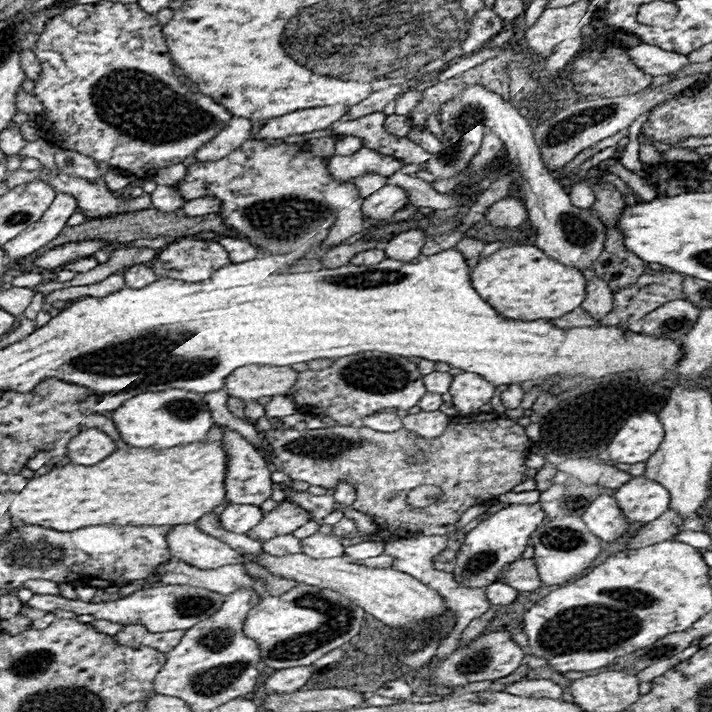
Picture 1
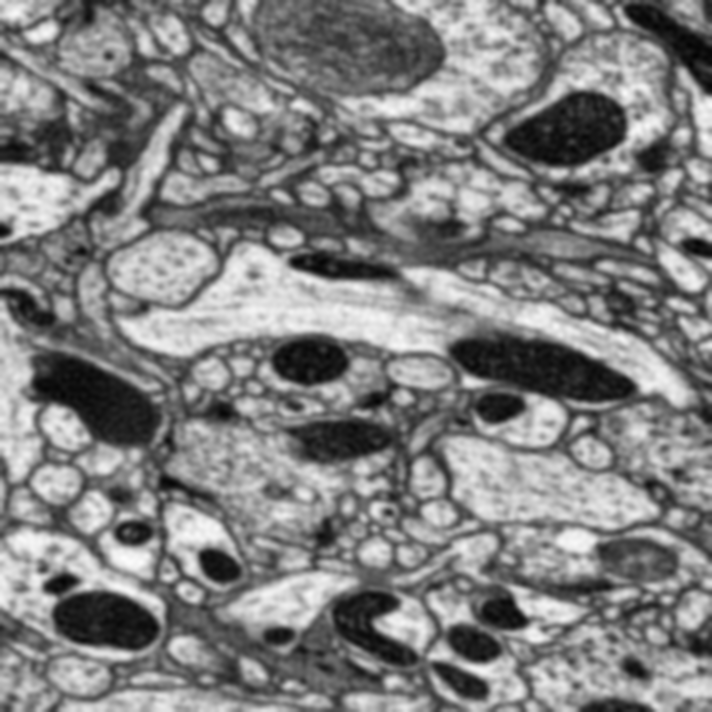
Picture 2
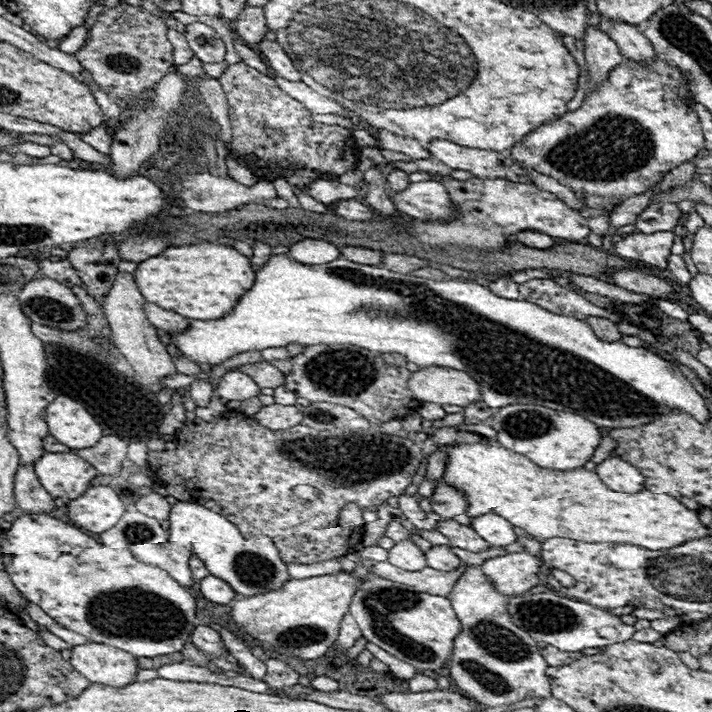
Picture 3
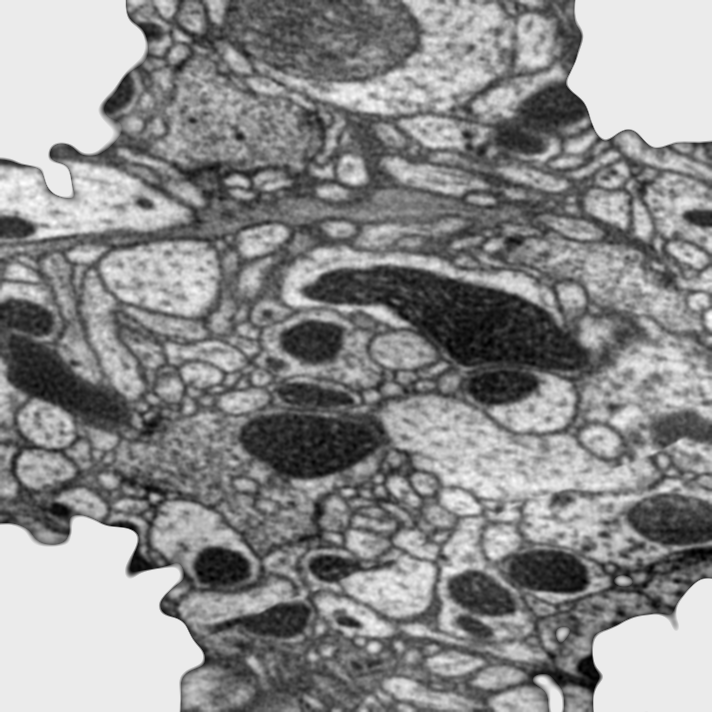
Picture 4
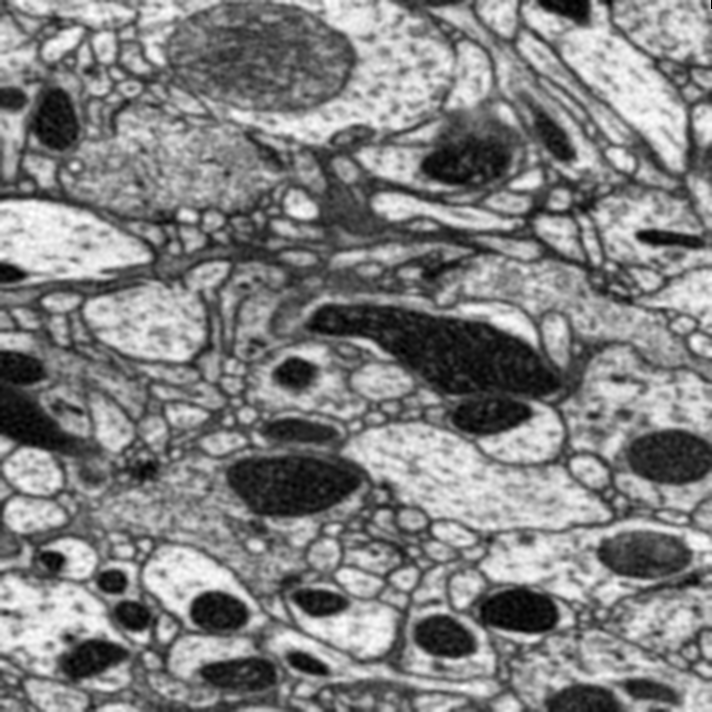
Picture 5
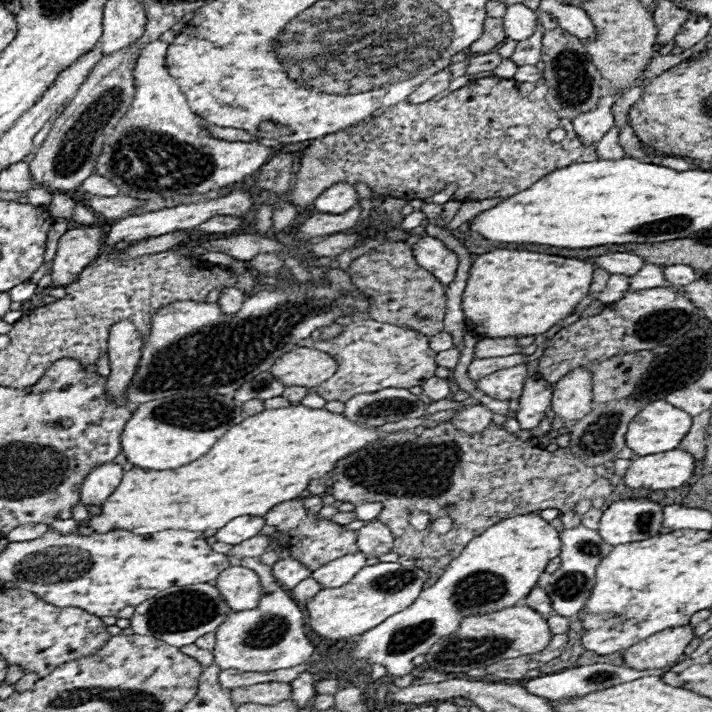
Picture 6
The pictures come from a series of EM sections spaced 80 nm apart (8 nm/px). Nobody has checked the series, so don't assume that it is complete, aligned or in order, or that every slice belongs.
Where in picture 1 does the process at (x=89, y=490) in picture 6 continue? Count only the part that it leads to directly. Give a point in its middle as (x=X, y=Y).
(x=89, y=447)

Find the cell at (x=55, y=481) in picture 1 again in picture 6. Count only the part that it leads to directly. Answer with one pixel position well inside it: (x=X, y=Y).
(x=268, y=458)

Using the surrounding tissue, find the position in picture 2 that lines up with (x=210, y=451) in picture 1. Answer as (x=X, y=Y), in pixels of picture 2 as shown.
(x=468, y=447)

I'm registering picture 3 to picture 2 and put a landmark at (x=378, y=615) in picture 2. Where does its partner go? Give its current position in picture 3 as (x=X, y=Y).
(x=406, y=615)

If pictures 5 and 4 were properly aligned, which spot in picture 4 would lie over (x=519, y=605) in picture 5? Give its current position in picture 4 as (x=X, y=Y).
(x=553, y=565)

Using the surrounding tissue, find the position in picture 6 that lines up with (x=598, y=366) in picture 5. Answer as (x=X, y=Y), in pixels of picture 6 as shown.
(x=84, y=374)

